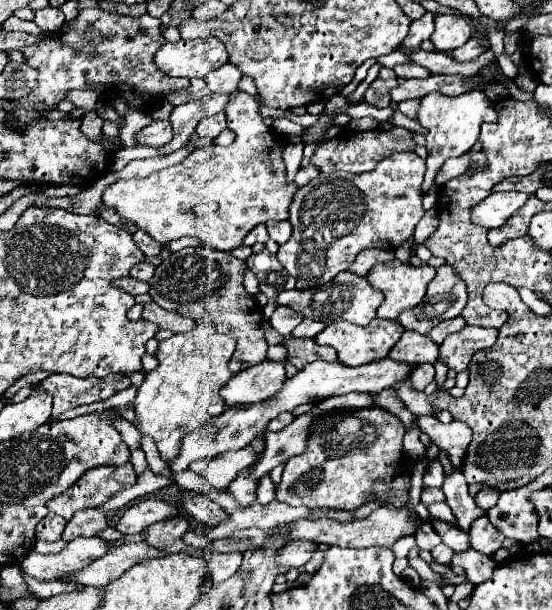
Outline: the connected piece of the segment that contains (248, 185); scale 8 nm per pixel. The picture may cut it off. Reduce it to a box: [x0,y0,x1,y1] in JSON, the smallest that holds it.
[103,89,297,251]

